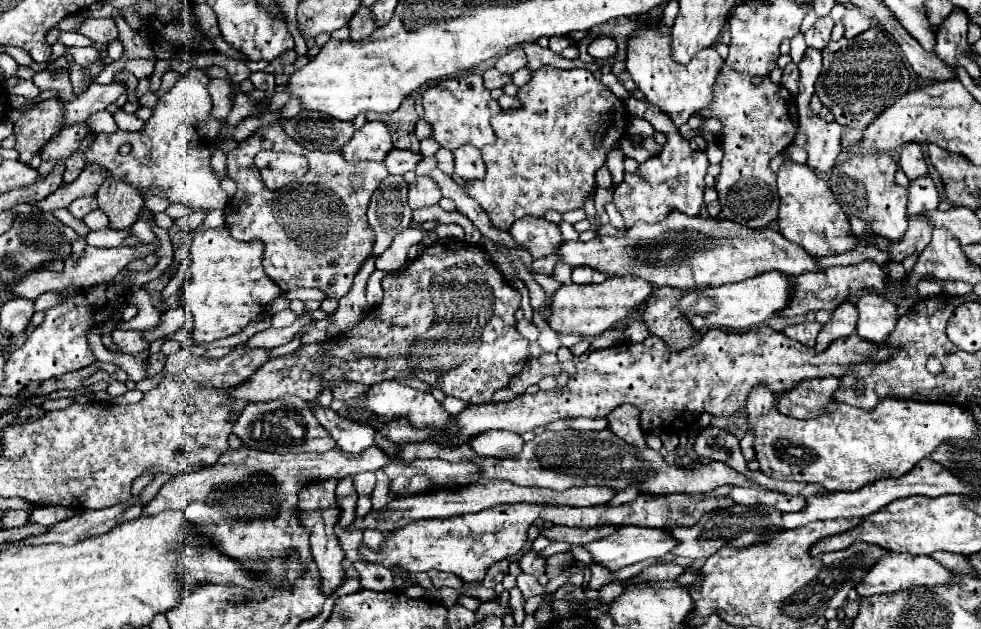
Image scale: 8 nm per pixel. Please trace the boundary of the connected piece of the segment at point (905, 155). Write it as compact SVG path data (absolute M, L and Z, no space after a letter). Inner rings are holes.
M917 143L903 145L901 153L899 153L899 167L905 171L909 181L927 175L927 161L921 151L921 145L917 145Z

